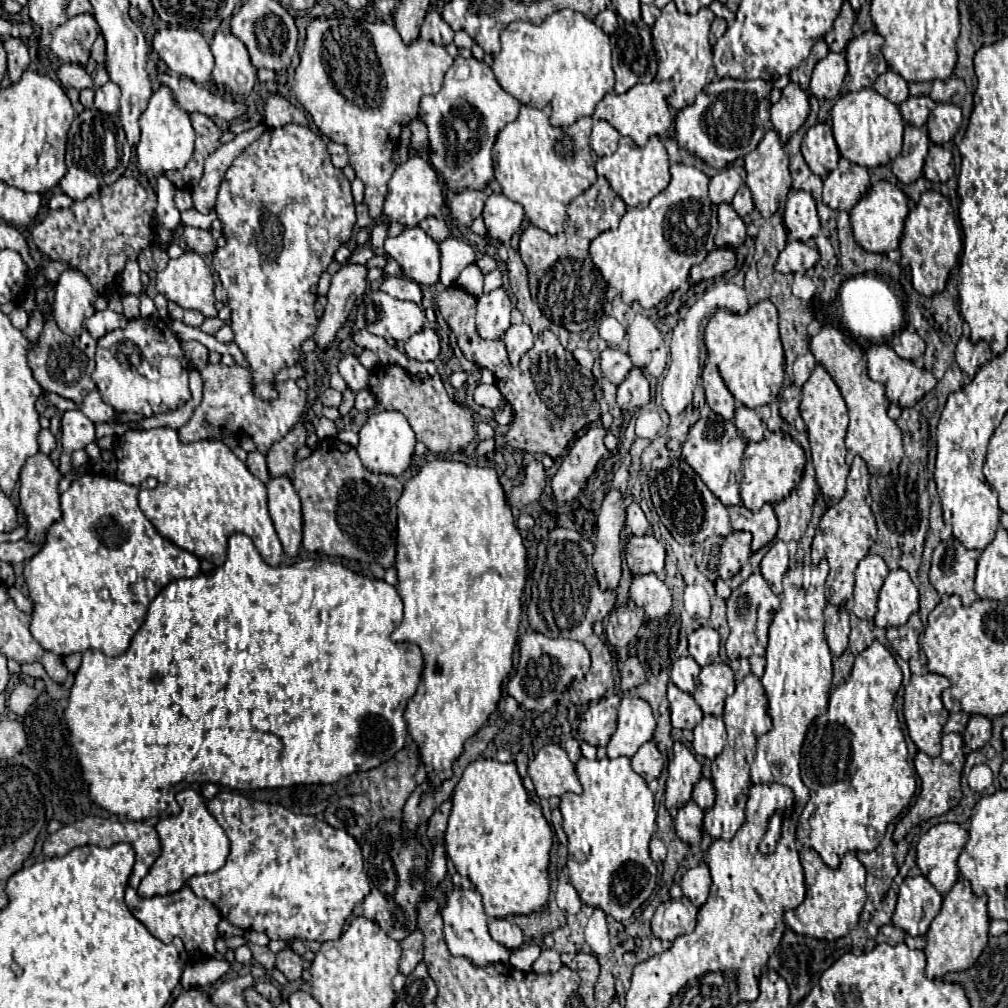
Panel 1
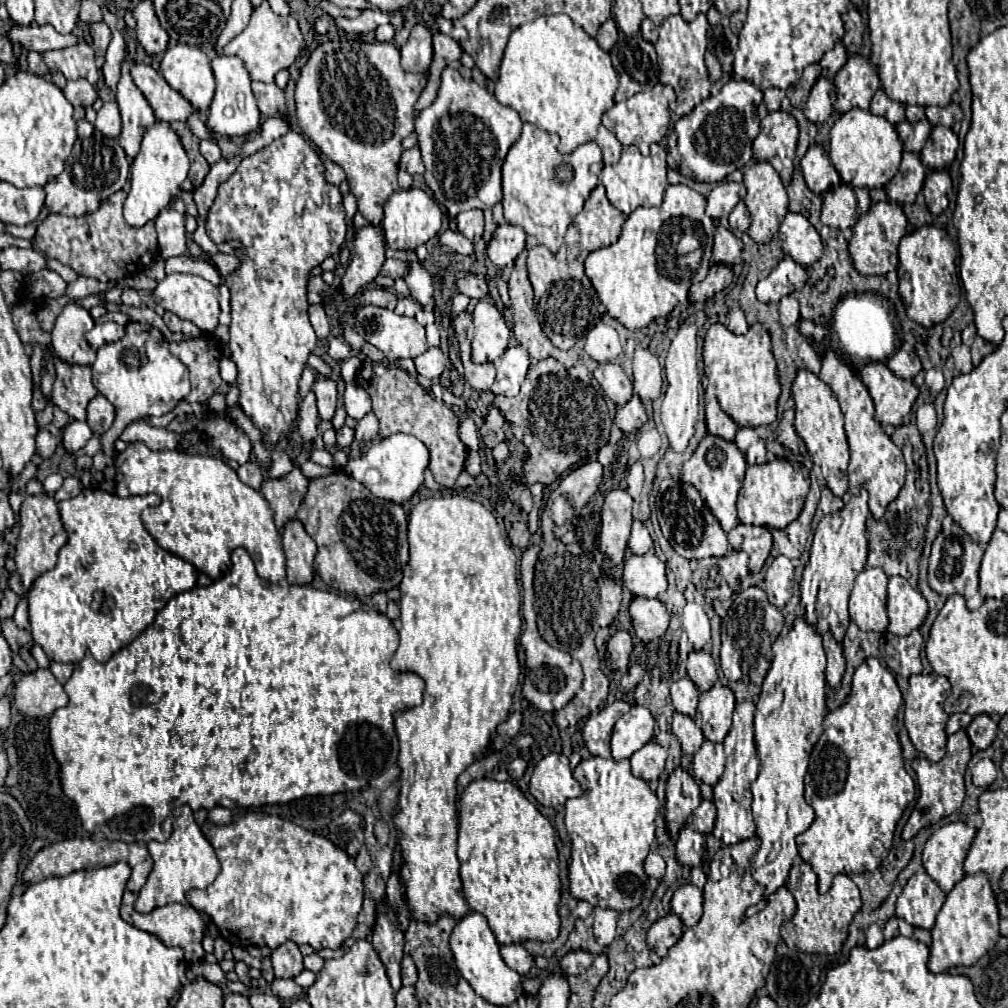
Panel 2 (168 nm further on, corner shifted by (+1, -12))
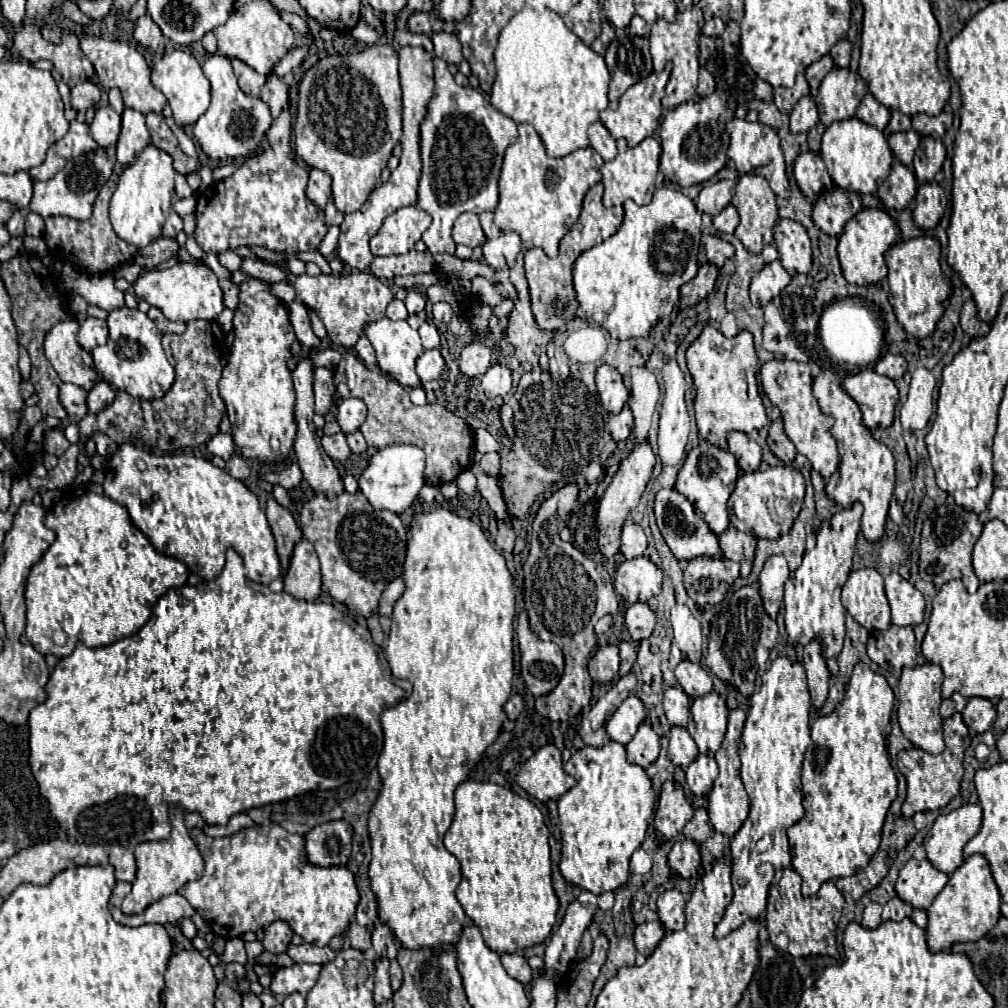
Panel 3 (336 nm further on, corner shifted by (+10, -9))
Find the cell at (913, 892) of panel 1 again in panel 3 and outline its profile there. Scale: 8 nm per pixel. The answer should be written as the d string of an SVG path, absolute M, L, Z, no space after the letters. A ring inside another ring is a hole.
M911 858L899 872L895 890L897 896L905 902L911 902L913 908L929 908L935 896L943 890L949 876L937 870L927 858Z

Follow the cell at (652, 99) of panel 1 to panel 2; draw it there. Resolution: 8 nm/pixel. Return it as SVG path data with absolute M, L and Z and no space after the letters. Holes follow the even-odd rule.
M656 85L648 93L636 93L624 103L616 103L602 115L602 125L616 135L622 145L634 145L642 155L650 153L652 143L660 143L670 129L670 113L668 105L676 100L674 89L670 85Z

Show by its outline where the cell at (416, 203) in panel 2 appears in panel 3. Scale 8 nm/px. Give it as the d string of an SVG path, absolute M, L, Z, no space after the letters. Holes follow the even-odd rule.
M419 206L399 208L395 214L387 216L379 232L371 238L369 246L373 256L395 256L407 254L421 234L429 228L431 216Z

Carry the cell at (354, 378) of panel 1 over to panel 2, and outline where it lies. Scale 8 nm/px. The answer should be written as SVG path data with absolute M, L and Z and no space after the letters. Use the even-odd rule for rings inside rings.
M356 381L346 383L344 387L344 409L354 419L362 419L366 413L372 411L368 393Z

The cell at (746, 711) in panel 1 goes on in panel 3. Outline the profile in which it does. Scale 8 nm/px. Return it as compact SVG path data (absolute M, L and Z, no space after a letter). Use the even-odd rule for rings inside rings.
M735 708L729 712L729 726L727 726L727 734L725 734L725 740L723 740L723 746L721 750L715 752L715 760L719 764L719 776L715 778L715 784L713 784L713 790L709 792L707 796L707 812L709 812L709 820L713 824L713 828L717 832L721 832L723 836L733 836L739 826L743 826L747 814L749 814L749 796L743 788L743 782L741 782L741 776L739 776L739 738L741 738L741 732L743 732L743 726L745 726L745 712L741 708Z

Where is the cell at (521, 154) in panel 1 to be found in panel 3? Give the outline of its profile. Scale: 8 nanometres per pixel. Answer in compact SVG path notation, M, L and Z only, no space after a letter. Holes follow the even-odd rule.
M519 124L519 138L507 148L503 158L495 224L501 232L517 232L523 242L543 248L549 258L555 258L561 238L581 214L587 190L601 180L603 164L604 160L591 146L563 158L549 158L537 130L531 124Z

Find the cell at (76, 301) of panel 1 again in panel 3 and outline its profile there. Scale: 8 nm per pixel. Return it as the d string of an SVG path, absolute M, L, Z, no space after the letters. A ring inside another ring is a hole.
M75 318L55 324L45 336L45 356L63 382L77 384L89 392L99 380L99 374L83 362L83 348L75 340L77 330L79 324Z

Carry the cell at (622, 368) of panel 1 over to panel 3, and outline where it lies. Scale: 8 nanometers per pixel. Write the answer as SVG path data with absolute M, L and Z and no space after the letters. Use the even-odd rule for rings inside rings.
M599 366L597 370L597 390L599 390L599 400L605 406L607 412L619 414L629 400L629 390L623 384L623 376L613 368L613 366Z

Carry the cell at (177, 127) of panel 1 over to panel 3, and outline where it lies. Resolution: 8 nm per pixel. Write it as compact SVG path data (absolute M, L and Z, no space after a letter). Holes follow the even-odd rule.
M149 144L133 162L123 170L119 176L117 190L111 196L111 224L115 234L125 240L127 244L133 244L137 248L145 248L153 240L161 236L161 228L171 214L171 200L173 200L173 164L171 156L163 154L159 148Z

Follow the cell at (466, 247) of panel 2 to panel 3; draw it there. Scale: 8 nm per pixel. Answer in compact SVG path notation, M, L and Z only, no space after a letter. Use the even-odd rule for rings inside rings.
M433 58L433 62L435 62L435 96L429 104L429 114L421 126L423 174L421 174L421 182L419 182L417 206L433 218L431 226L423 232L423 240L429 248L429 252L431 254L441 254L441 252L455 254L455 242L451 238L451 226L453 226L455 218L463 212L481 214L485 210L495 210L495 206L499 202L497 180L499 180L499 172L501 172L501 162L503 162L503 154L505 154L507 146L511 146L517 140L517 124L511 118L497 112L479 90L475 90L471 86L457 86L445 60Z

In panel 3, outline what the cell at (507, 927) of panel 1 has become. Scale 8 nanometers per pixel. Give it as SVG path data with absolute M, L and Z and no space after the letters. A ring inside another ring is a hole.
M503 954L501 962L507 970L507 974L515 980L519 980L521 984L529 984L533 980L533 970L529 968L527 960L521 954Z

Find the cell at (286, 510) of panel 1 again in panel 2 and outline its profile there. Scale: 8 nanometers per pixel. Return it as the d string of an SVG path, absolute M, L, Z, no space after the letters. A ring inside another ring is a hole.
M292 519L282 529L282 547L286 555L286 571L288 571L288 583L310 583L312 581L312 561L316 555L316 543L306 533L304 525L298 519Z

